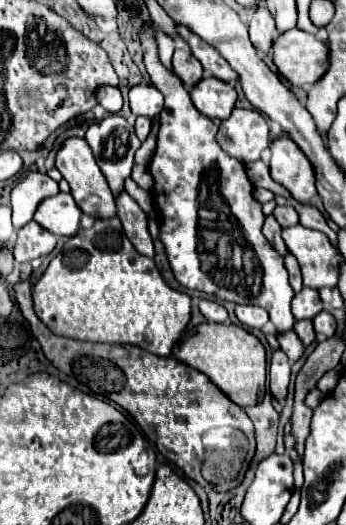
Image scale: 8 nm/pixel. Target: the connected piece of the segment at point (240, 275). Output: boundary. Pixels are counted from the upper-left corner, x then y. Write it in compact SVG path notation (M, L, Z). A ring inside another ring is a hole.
M149 24L141 26L139 40L151 82L165 96L157 150L149 170L155 180L151 196L163 214L161 242L165 244L175 278L185 288L235 304L257 304L265 308L277 334L293 330L293 290L287 282L287 270L283 258L271 250L261 234L265 216L261 204L253 198L253 184L243 164L223 152L215 140L217 126L195 110L181 78L159 62L157 42Z

